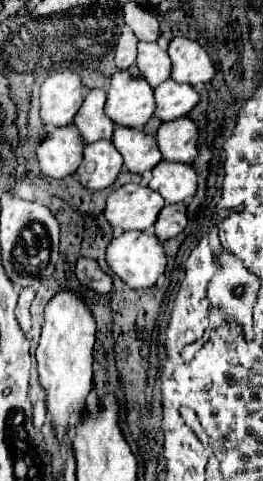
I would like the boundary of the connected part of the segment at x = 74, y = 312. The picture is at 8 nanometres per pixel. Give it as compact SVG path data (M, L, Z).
M64 287L44 309L44 325L36 349L40 385L46 391L48 417L58 431L70 429L72 415L86 409L86 397L92 387L92 347L96 341L96 321L82 301L80 293Z

